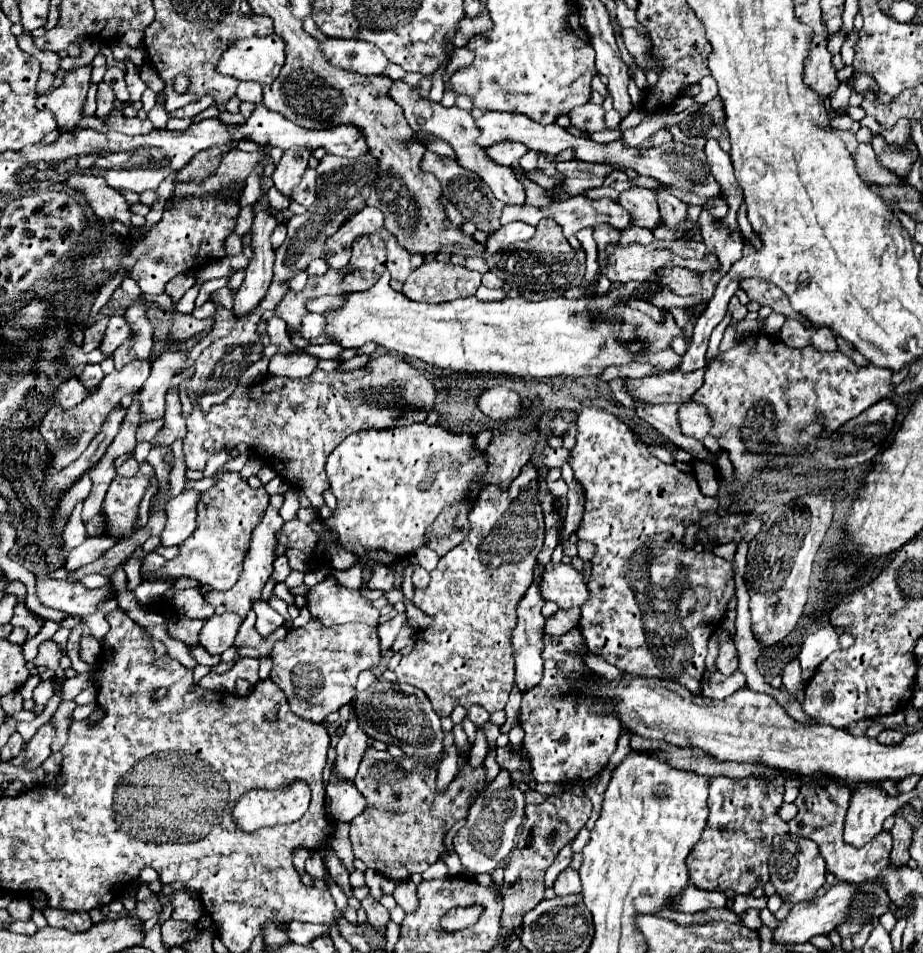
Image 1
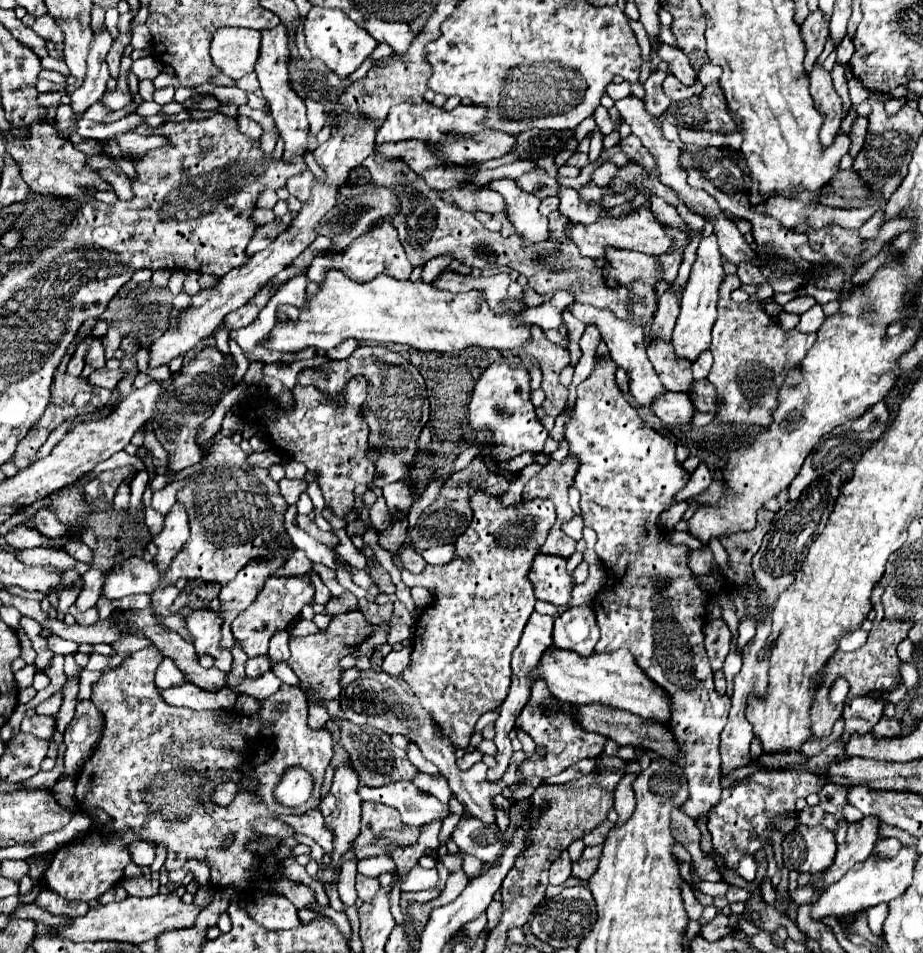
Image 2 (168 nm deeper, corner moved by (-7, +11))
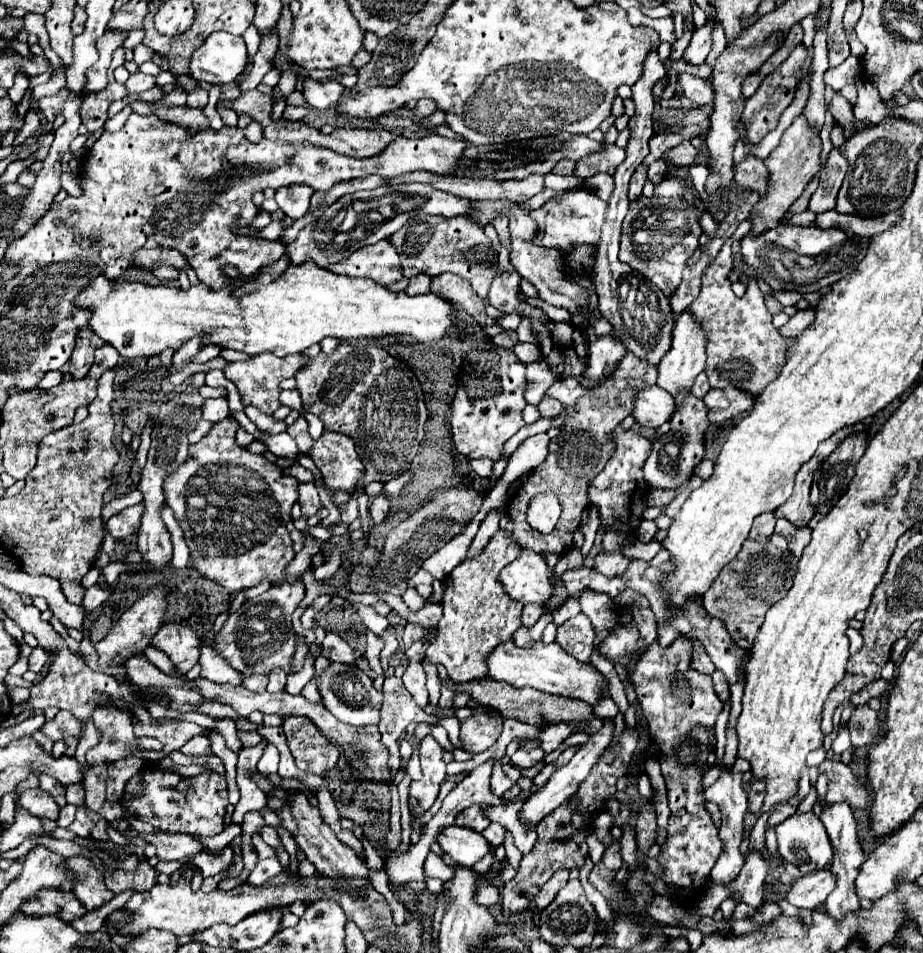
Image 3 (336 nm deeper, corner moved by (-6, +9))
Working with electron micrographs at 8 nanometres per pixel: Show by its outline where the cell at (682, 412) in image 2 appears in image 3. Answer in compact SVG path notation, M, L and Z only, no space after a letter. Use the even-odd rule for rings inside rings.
M654 386L654 388L644 388L634 396L634 410L632 416L634 420L644 426L644 428L658 428L664 422L672 418L674 412L674 400L672 396Z

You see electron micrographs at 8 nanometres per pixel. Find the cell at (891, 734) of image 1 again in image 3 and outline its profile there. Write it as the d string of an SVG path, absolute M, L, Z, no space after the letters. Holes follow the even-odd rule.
M868 704L856 706L852 716L850 716L848 730L850 730L850 736L852 736L852 746L854 748L872 746L880 738L878 714Z

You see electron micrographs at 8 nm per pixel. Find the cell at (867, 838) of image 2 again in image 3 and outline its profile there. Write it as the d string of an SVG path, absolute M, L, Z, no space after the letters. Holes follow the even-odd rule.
M818 870L794 880L786 894L786 900L796 908L814 910L826 902L828 894L834 888L836 888L834 874L830 870Z

